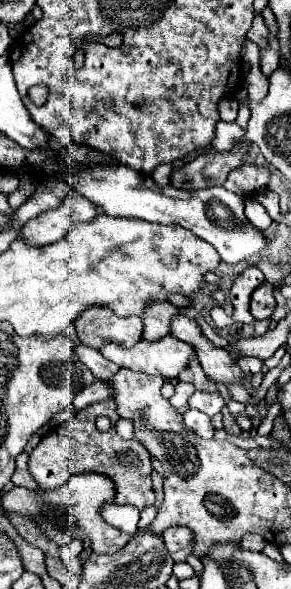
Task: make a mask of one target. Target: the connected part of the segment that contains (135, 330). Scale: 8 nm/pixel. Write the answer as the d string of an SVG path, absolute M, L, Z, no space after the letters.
M92 308L76 318L76 332L84 346L102 348L104 344L116 342L122 346L136 346L142 340L142 320L130 316L128 320L118 320L102 308Z

